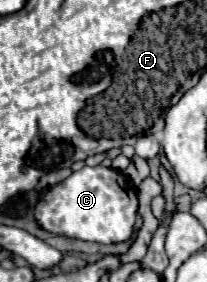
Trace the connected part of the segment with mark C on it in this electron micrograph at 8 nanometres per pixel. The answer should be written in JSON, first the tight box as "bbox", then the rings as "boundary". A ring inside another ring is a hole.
{"bbox":[34,166,136,244],"boundary":[[[84,166],[82,170],[72,172],[64,182],[48,188],[34,208],[38,228],[56,236],[98,244],[132,240],[136,214],[136,186],[120,170],[104,166]]]}

